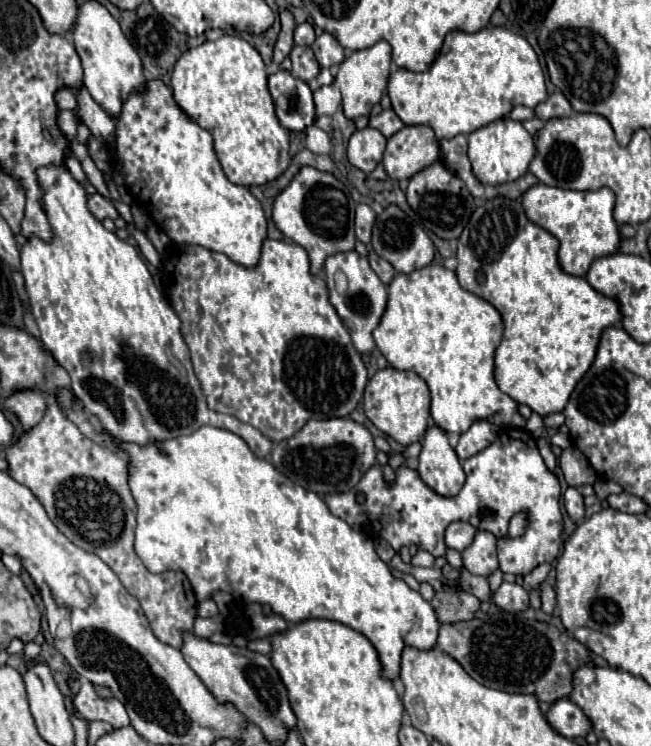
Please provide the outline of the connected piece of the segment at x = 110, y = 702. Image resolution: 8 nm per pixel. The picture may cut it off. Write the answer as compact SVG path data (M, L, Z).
M89 681L81 683L81 689L75 695L73 703L83 719L89 719L89 721L101 719L111 723L115 729L129 725L129 717L123 705L115 701L115 697L99 697Z

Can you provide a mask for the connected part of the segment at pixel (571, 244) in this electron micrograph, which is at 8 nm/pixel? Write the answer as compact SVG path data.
M535 183L521 197L525 215L531 223L543 227L553 237L559 239L559 265L567 275L585 277L593 259L611 255L619 247L619 229L613 219L615 193L609 187L597 191L571 191L549 187L545 183Z

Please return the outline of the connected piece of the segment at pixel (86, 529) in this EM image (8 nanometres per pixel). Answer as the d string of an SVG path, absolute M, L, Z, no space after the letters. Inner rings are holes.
M47 399L47 411L45 417L31 427L21 439L13 443L11 449L7 449L5 459L9 461L9 475L19 481L21 485L29 487L33 495L41 501L45 507L49 519L57 525L61 533L65 533L75 545L93 551L99 555L119 577L123 587L141 603L141 609L145 617L149 619L151 631L163 641L169 643L175 649L183 647L183 635L193 629L195 611L197 611L197 599L193 593L193 587L183 571L165 571L165 573L151 573L141 559L137 557L133 549L133 531L137 525L137 503L129 489L129 471L125 471L127 459L99 443L93 443L91 439L83 437L79 429L63 417L59 405L55 399Z

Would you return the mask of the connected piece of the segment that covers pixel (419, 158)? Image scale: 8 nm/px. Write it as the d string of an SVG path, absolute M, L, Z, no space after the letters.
M409 125L399 129L389 141L383 165L389 177L409 179L439 159L439 143L431 127Z

